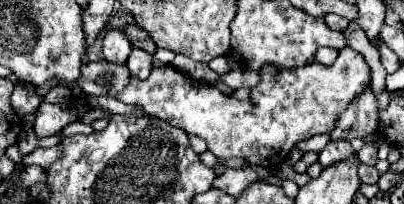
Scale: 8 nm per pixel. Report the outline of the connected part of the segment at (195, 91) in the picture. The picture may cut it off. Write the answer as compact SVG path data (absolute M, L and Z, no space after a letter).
M343 47L333 65L313 61L295 69L277 69L269 63L259 69L259 77L249 99L239 101L213 85L199 83L169 65L161 65L145 81L131 77L117 99L139 105L147 115L153 113L173 127L205 139L207 149L219 159L215 173L223 175L227 169L225 161L231 157L247 159L251 165L265 165L283 151L285 161L299 141L319 133L331 133L349 103L369 87L371 69L359 51Z

